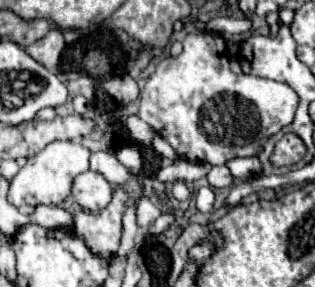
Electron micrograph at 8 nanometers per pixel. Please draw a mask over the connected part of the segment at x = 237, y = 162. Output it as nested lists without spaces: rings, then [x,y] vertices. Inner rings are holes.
[[[250,156],[250,158],[232,158],[226,162],[228,170],[240,178],[240,180],[246,180],[246,178],[252,178],[260,172],[260,162],[256,156]]]

